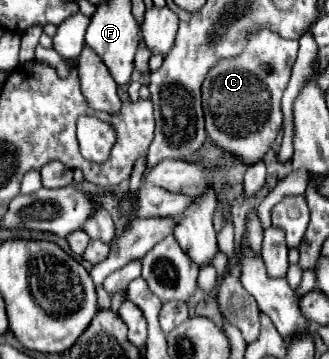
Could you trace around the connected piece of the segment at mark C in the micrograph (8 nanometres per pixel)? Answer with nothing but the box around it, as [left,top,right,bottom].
[202,30,298,164]

